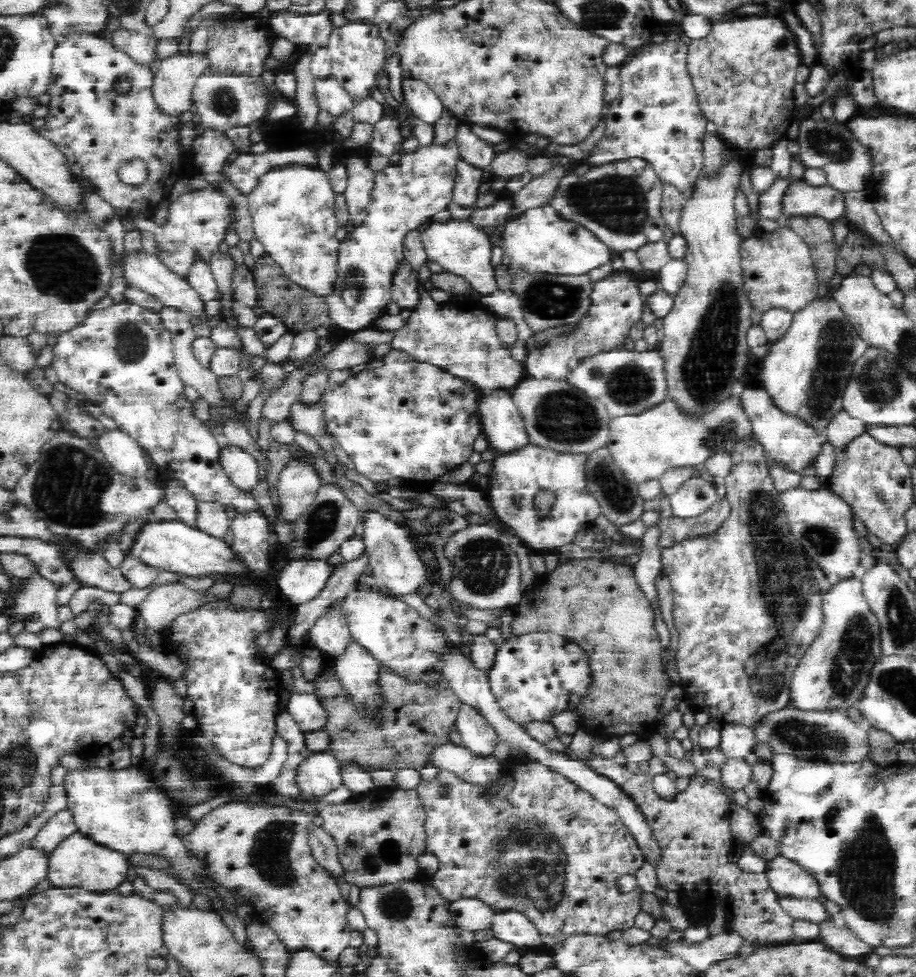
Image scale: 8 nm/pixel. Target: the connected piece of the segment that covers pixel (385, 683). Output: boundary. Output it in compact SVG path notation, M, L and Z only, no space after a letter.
M324 667L314 681L315 694L328 713L328 722L322 730L331 737L330 752L341 764L359 762L370 774L378 769L396 772L406 766L420 771L428 765L429 750L434 748L434 744L449 740L450 728L455 724L461 705L460 699L438 672L430 672L420 680L410 682L381 667L378 679L386 697L386 706L380 710L384 712L380 727L378 718L369 718L373 714L363 714L351 706L333 668Z

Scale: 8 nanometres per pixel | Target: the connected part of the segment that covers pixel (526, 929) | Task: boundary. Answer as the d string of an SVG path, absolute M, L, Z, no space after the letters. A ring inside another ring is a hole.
M512 909L496 911L493 916L491 930L494 937L503 940L504 942L508 942L508 944L518 946L520 951L523 951L522 946L543 946L543 942L536 925L532 920L530 920L530 918L528 918L528 916L524 915L524 913L520 911Z

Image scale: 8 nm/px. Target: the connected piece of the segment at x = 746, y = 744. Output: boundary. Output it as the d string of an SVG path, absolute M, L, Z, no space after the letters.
M726 724L720 727L721 744L719 749L727 758L744 759L748 753L752 753L757 744L757 738L754 735L754 729L748 728L743 724Z

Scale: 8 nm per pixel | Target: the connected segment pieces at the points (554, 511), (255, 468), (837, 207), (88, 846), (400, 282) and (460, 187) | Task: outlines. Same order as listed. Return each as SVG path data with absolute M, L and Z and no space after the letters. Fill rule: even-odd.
M528 444L510 455L495 454L494 460L490 462L492 468L488 473L489 482L485 497L495 516L512 531L512 534L519 536L528 550L541 554L557 552L560 547L572 543L575 532L591 528L594 520L601 514L598 501L588 491L587 460L588 454L561 453L533 444ZM539 490L548 490L556 496L556 501L548 516L540 516L534 506L534 495Z
M233 444L220 448L219 461L230 482L241 491L252 490L258 482L259 464L254 455Z
M800 180L786 188L782 196L782 214L786 216L819 216L833 223L846 216L844 193L826 184L813 187Z
M76 831L62 840L52 851L48 860L47 879L52 887L80 887L88 892L108 892L116 890L120 884L127 881L130 864L127 855L100 846Z
M404 262L392 282L391 302L398 304L401 310L416 310L420 305L418 288L417 272L413 271L408 262Z
M460 159L456 164L455 186L452 192L452 200L462 207L473 208L478 196L478 186L482 184L488 175L488 171L476 168L472 164Z

